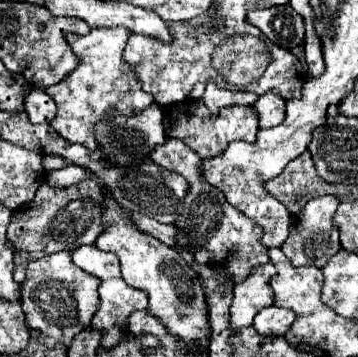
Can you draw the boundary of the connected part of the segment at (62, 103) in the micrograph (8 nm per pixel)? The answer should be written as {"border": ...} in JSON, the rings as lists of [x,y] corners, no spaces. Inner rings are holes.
{"border":[[[125,26],[113,28],[93,28],[89,34],[69,34],[69,46],[81,56],[81,64],[69,78],[63,78],[57,86],[45,90],[57,104],[57,116],[51,120],[51,126],[69,142],[81,142],[85,148],[99,148],[95,138],[95,126],[99,122],[111,122],[109,112],[123,116],[137,116],[141,110],[153,104],[153,96],[143,90],[141,80],[137,78],[133,66],[125,62],[123,50],[131,32]]]}

